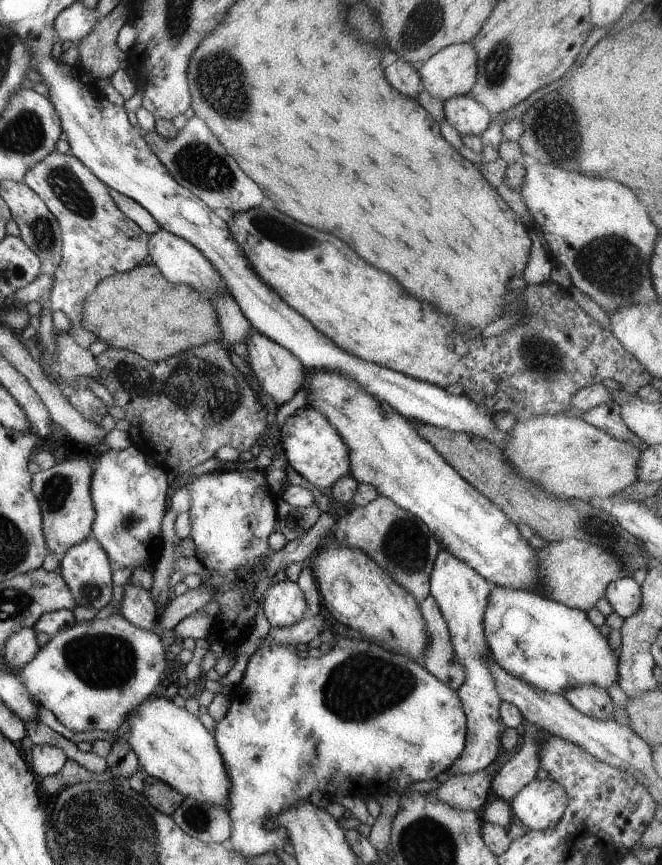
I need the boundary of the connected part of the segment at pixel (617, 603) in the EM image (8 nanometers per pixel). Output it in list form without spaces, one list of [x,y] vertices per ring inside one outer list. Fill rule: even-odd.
[[[632,576],[622,577],[608,583],[605,596],[618,616],[627,619],[632,616],[641,605],[641,586]]]

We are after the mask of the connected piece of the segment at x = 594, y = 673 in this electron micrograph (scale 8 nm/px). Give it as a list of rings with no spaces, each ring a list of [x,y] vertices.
[[[494,586],[489,594],[488,608],[483,614],[484,634],[491,658],[507,673],[539,691],[563,695],[568,689],[594,685],[610,688],[619,679],[619,658],[607,636],[603,636],[587,613],[567,607],[532,591]]]

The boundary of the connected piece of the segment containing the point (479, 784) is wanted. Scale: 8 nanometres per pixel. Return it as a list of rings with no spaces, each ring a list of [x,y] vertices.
[[[503,751],[494,760],[492,760],[488,766],[484,767],[484,770],[480,770],[480,772],[472,774],[456,774],[451,776],[448,781],[442,783],[442,786],[440,786],[438,790],[430,793],[432,793],[438,800],[445,802],[446,804],[480,813],[482,811],[482,807],[492,797],[490,790],[494,772],[499,772],[499,770],[513,757],[513,754],[513,751]]]

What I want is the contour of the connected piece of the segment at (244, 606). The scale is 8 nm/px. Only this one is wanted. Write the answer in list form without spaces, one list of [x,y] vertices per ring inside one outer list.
[[[225,469],[209,471],[200,475],[199,478],[194,478],[193,484],[189,487],[191,496],[191,509],[188,512],[191,520],[189,537],[194,540],[195,557],[198,562],[209,570],[202,585],[206,584],[214,590],[212,603],[218,603],[221,606],[220,614],[214,617],[214,624],[208,639],[212,636],[224,645],[239,644],[251,632],[259,608],[258,600],[254,596],[254,588],[252,592],[247,590],[243,579],[274,552],[268,545],[268,537],[275,532],[276,498],[274,498],[264,473],[258,469],[244,472],[230,472]]]

